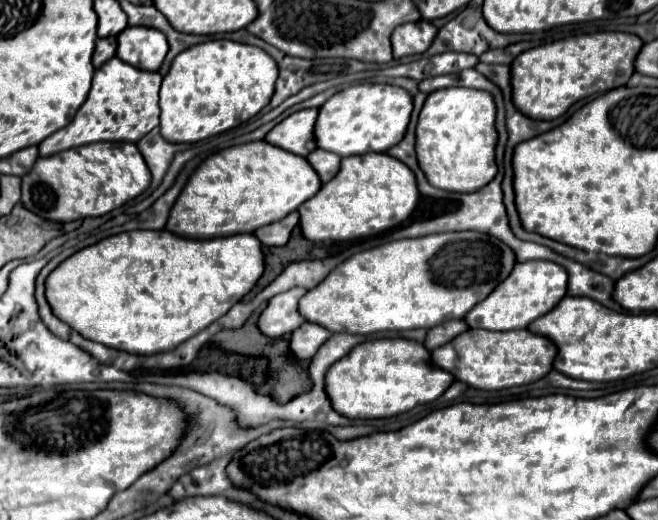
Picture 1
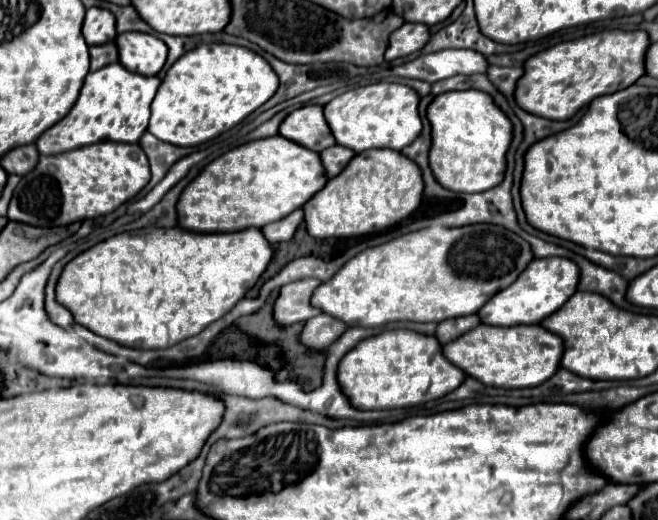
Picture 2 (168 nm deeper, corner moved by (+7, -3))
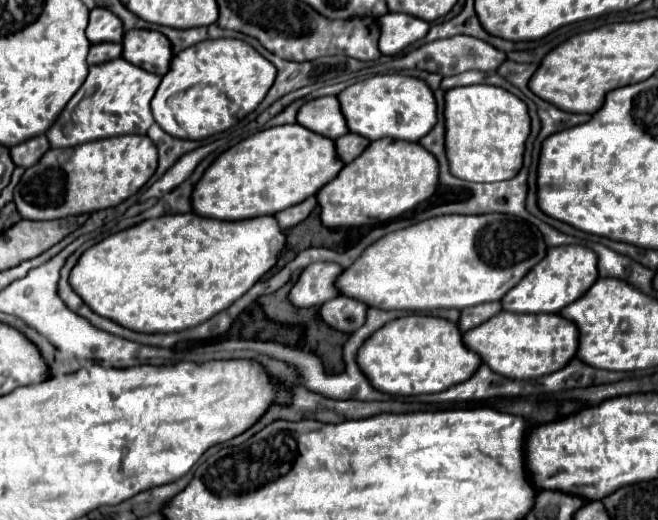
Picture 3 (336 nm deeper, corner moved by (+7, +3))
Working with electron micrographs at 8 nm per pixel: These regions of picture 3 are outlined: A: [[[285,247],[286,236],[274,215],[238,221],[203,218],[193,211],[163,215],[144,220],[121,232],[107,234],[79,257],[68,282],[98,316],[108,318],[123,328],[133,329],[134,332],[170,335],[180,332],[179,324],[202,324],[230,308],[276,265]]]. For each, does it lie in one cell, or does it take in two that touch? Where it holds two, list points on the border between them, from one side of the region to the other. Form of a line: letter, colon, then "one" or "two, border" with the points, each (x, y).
A: one

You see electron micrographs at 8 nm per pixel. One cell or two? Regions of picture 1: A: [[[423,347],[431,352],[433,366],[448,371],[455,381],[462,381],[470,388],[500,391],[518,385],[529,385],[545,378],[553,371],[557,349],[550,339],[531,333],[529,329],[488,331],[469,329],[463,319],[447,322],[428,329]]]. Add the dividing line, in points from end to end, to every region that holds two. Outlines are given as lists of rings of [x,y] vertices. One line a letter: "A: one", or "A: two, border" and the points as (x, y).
A: two, border (468, 329), (465, 329), (430, 351)

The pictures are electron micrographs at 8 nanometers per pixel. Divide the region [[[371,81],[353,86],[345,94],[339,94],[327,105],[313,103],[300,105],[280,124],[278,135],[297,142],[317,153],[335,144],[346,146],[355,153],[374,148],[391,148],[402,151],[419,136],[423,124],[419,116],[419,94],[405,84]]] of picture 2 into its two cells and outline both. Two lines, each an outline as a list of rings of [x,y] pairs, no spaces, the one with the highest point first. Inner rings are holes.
[[[371,81],[353,86],[345,94],[339,94],[324,106],[324,116],[331,127],[336,144],[346,146],[355,153],[374,148],[391,148],[402,151],[419,136],[423,124],[419,116],[419,94],[405,84]]]
[[[311,102],[307,105],[300,105],[296,110],[293,110],[280,124],[278,135],[288,138],[292,142],[297,142],[297,144],[310,148],[310,150],[317,153],[321,153],[322,150],[336,144],[331,127],[324,116],[324,106]]]

